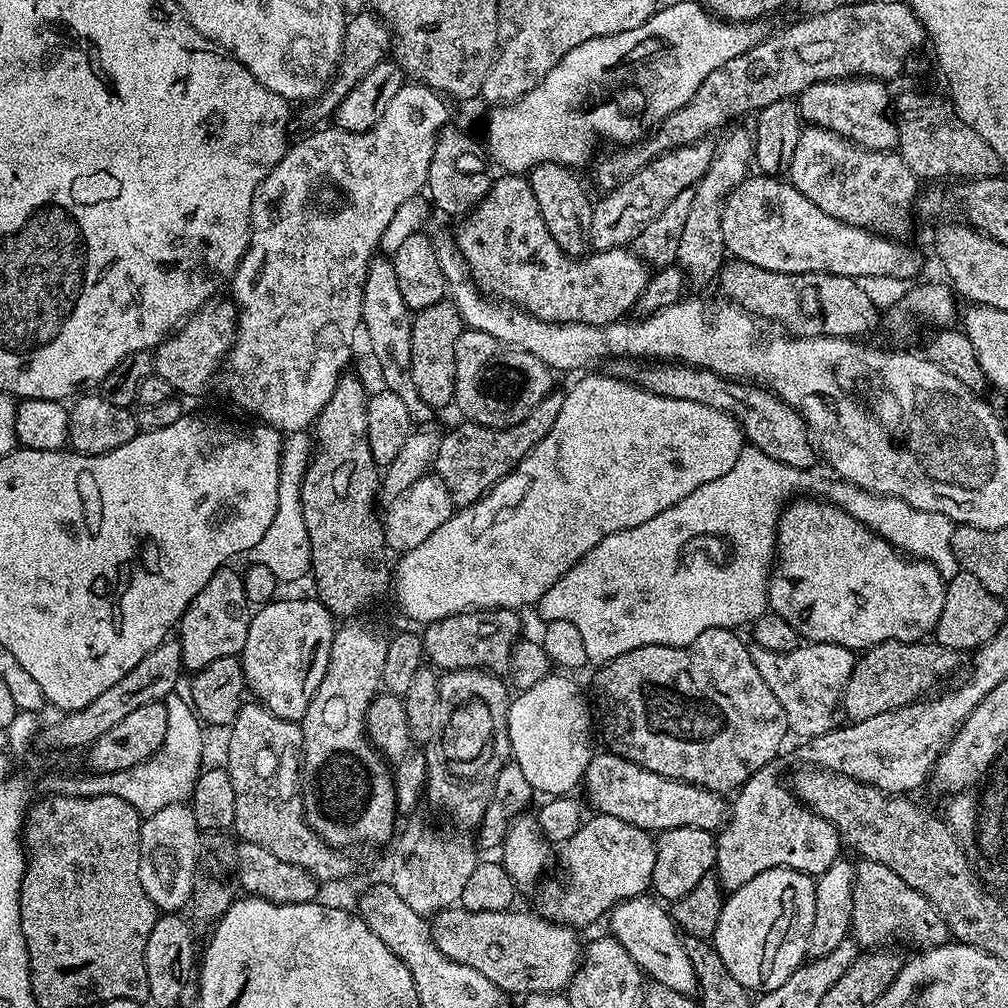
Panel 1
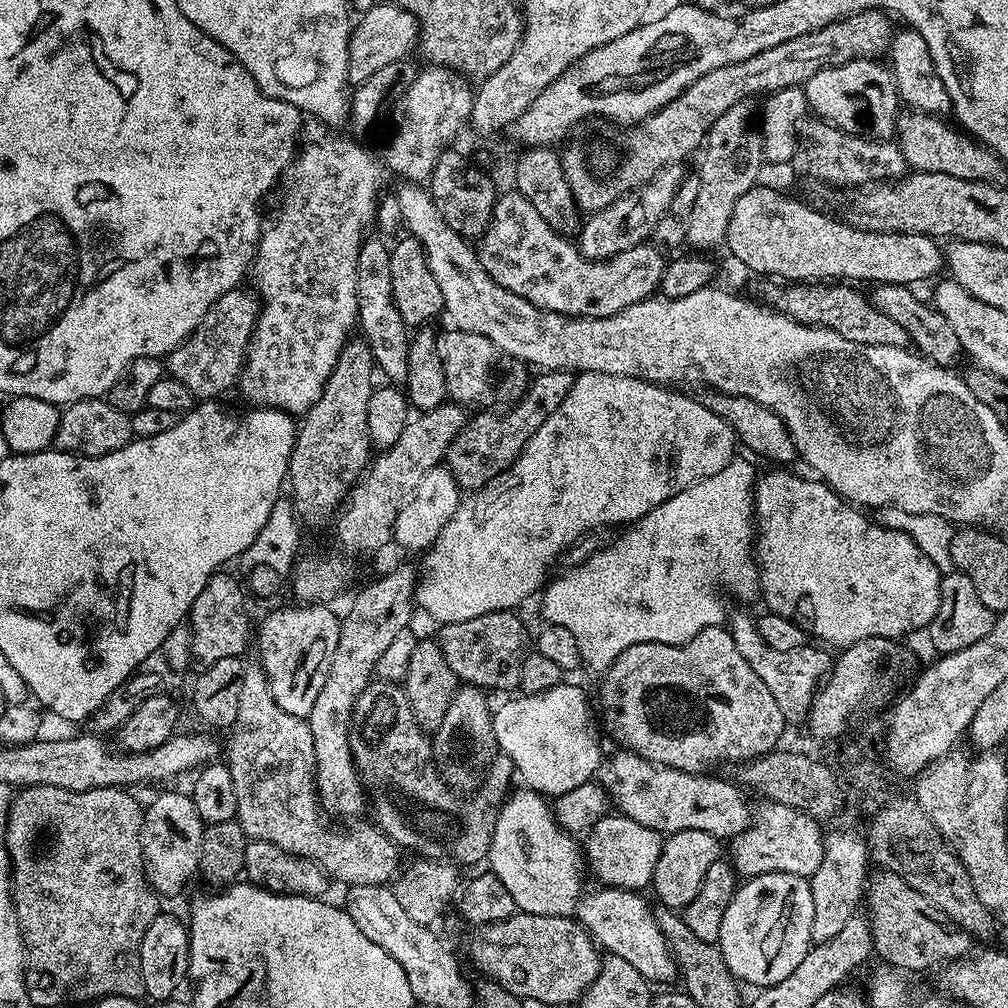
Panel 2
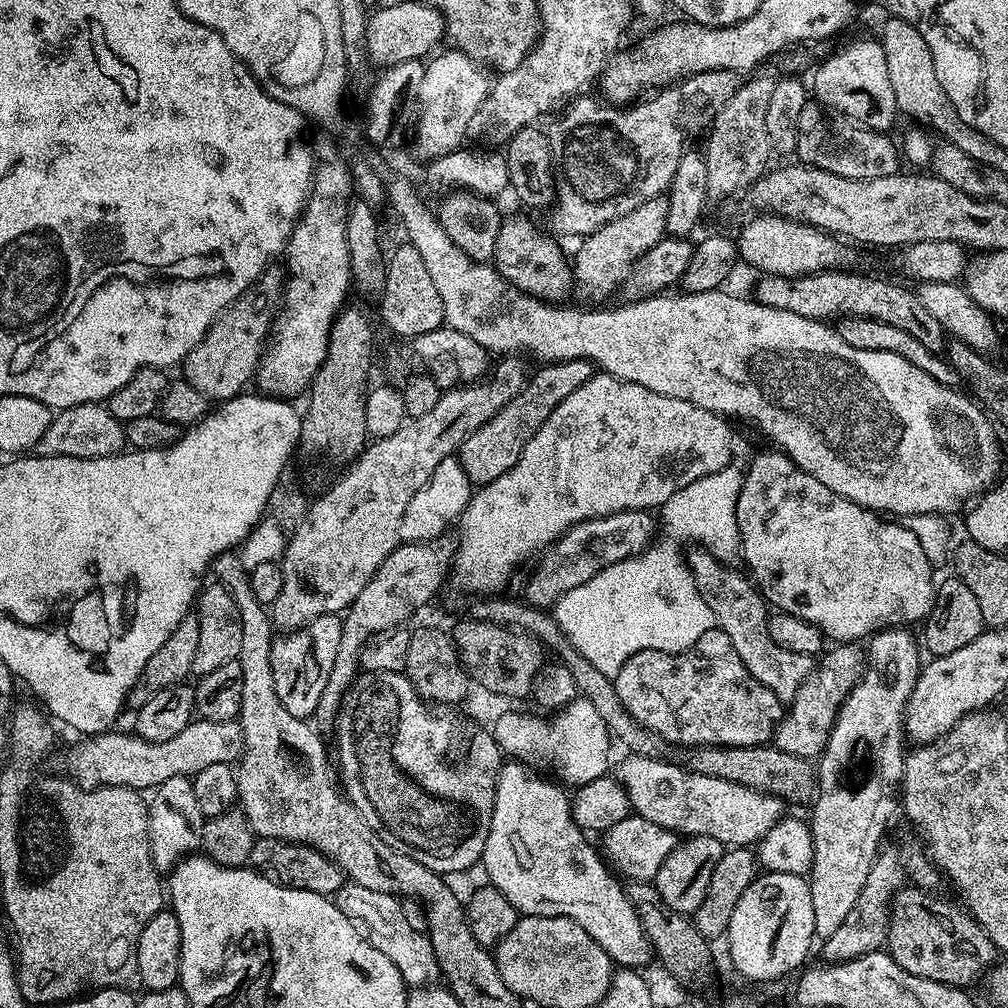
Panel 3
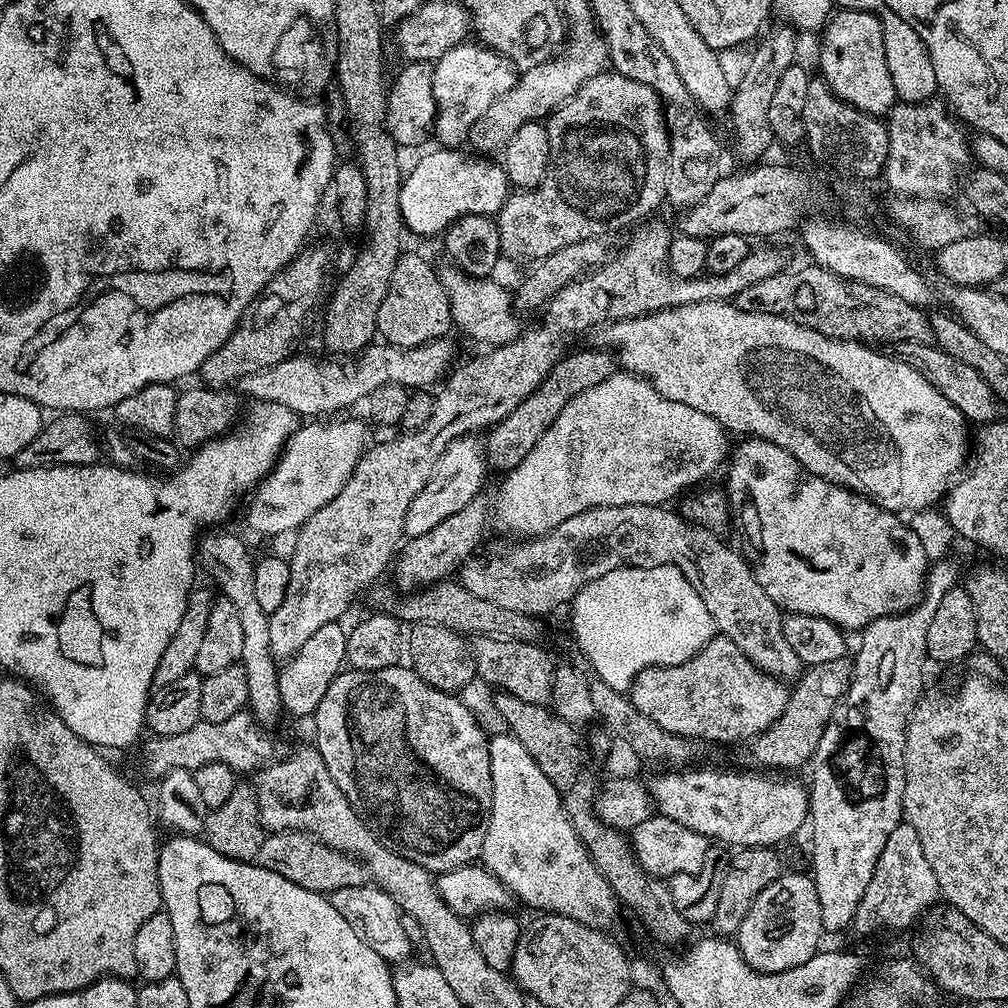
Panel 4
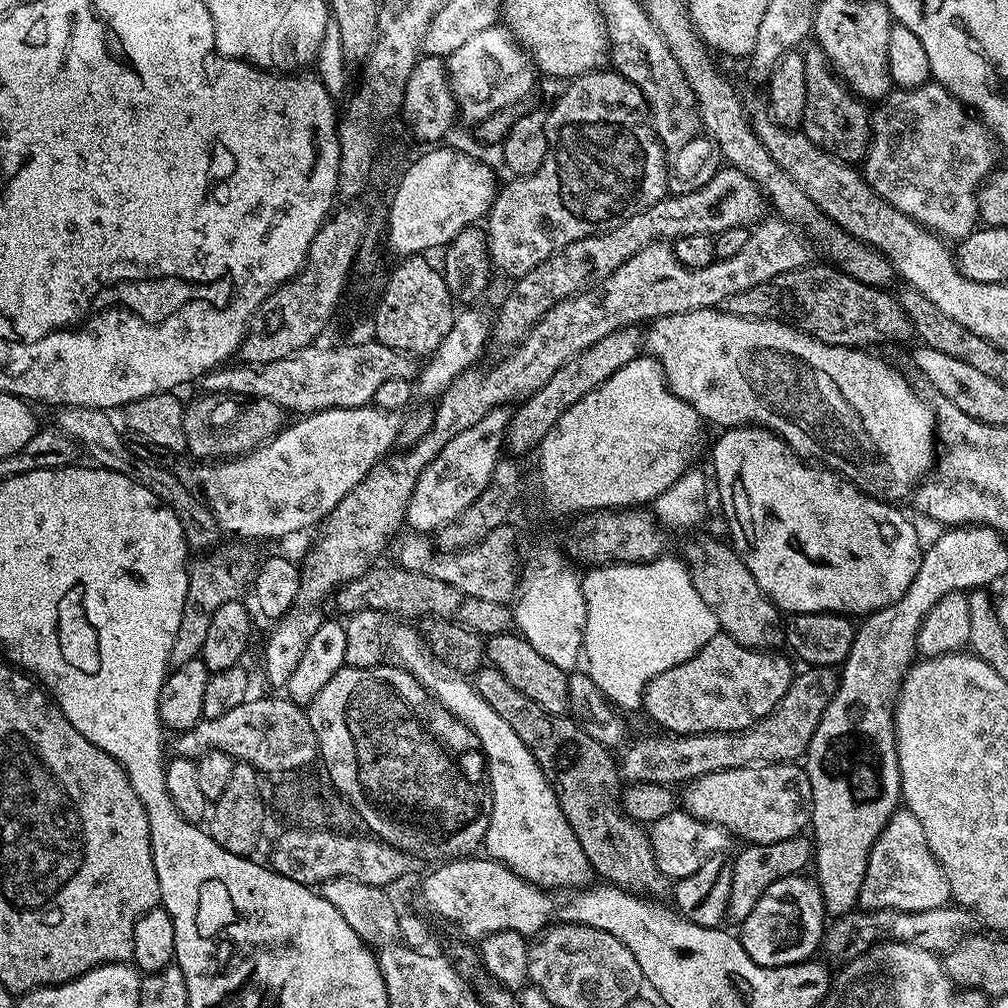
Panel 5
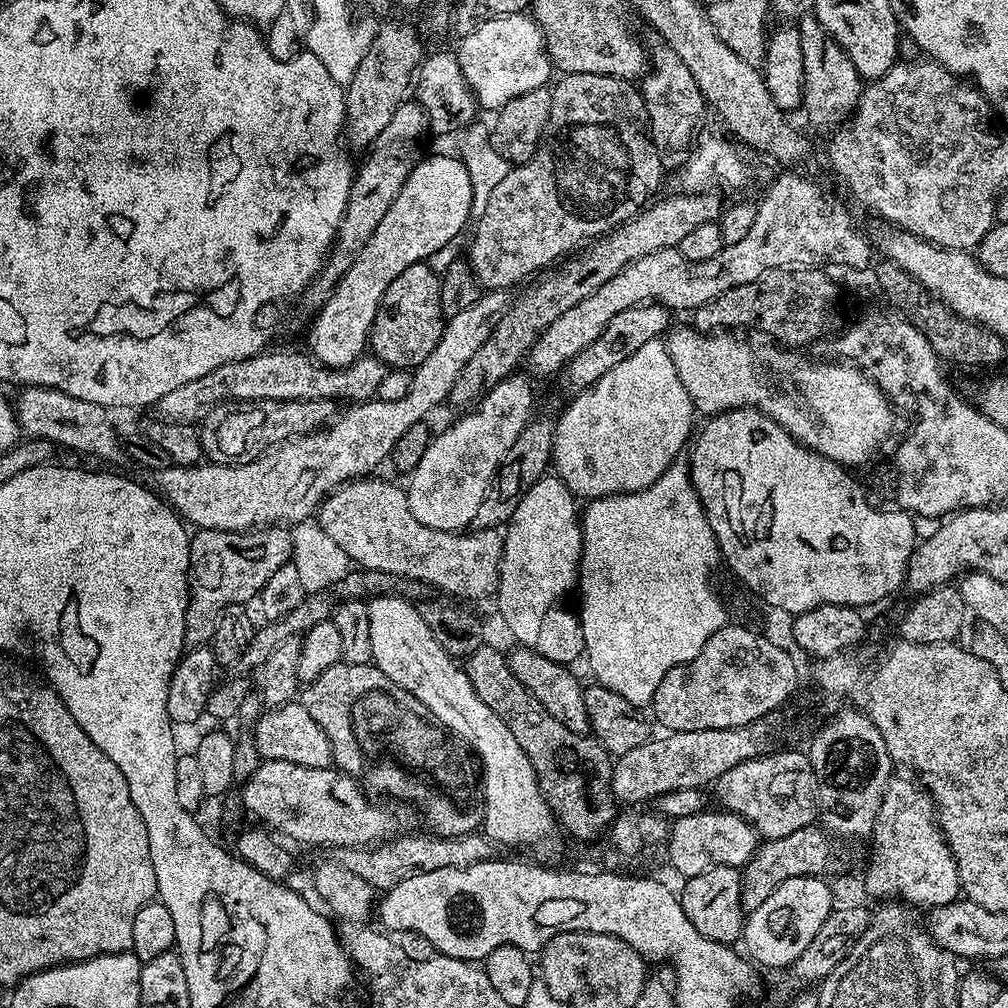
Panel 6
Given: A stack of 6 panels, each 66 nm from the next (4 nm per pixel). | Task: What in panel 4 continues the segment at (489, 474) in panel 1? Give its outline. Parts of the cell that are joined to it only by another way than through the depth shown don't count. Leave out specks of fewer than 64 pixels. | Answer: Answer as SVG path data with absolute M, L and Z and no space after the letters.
M595 347L580 348L577 352L569 351L565 354L554 366L554 370L550 370L547 378L534 390L534 394L518 402L518 406L514 406L514 410L510 410L510 414L506 414L502 422L487 429L488 441L485 439L482 447L489 469L497 468L500 474L511 472L518 466L518 462L522 462L522 458L526 458L526 454L530 454L530 450L534 450L534 446L538 446L542 434L546 434L554 418L562 414L562 410L571 400L578 398L578 394L590 390L590 386L606 382L606 378L610 378L612 373L617 371L618 364L613 353L603 347Z

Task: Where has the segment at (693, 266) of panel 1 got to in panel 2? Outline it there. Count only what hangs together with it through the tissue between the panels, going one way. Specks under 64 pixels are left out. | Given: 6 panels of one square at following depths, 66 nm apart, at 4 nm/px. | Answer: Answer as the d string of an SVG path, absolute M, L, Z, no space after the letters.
M751 103L735 104L730 106L730 110L726 110L726 114L722 114L722 118L718 118L714 122L714 126L708 132L708 138L703 145L702 153L704 157L700 160L700 169L698 175L698 198L694 198L694 210L690 212L690 226L688 227L687 243L693 244L693 249L708 250L704 248L716 248L725 243L728 239L728 226L730 224L730 214L734 212L734 202L738 202L738 198L742 198L742 194L746 194L746 190L757 187L760 176L760 167L765 167L764 147L762 146L762 138L760 137L760 129L757 121L752 121Z

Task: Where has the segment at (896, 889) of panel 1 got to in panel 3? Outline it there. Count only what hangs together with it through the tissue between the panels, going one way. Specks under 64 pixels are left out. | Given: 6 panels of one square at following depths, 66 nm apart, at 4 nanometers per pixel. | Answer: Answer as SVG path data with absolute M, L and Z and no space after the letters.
M901 890L890 905L888 921L888 942L886 951L910 974L918 978L930 978L934 982L953 984L955 988L967 989L976 979L983 977L997 963L998 949L992 939L984 933L984 927L968 915L959 903L947 904L944 900L935 900L932 894L924 890Z

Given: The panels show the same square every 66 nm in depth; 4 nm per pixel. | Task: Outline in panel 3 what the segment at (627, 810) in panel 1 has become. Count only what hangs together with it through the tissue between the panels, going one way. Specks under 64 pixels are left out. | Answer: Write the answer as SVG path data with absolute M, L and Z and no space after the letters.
M625 755L620 769L614 772L632 803L632 812L650 818L666 830L690 836L718 838L726 846L752 846L763 838L785 815L785 801L777 796L726 782L726 778L710 778L680 768L667 759Z

